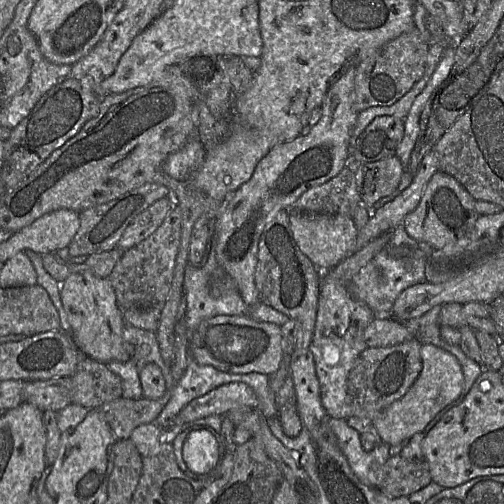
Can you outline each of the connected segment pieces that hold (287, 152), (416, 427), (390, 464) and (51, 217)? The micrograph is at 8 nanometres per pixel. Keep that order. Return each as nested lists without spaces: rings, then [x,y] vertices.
[[[350,66],[328,89],[320,106],[322,115],[318,123],[310,127],[307,134],[301,134],[294,140],[275,145],[257,164],[252,177],[230,195],[221,212],[216,215],[214,241],[217,262],[234,279],[237,289],[248,307],[260,302],[254,276],[258,243],[266,223],[280,210],[292,210],[296,201],[308,189],[326,183],[351,161],[349,145],[352,130],[358,118],[358,113],[352,108],[356,69],[356,66]]]
[[[421,344],[422,370],[411,388],[400,399],[380,411],[371,421],[381,440],[388,445],[406,443],[462,393],[464,375],[457,358],[433,344]]]
[[[400,454],[390,456],[375,472],[375,488],[393,498],[409,496],[431,482],[426,462],[411,462]]]
[[[58,209],[36,219],[14,233],[23,250],[33,250],[39,255],[64,252],[80,226],[79,214],[70,209]]]

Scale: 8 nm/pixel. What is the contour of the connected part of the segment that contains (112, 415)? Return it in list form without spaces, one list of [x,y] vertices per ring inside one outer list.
[[[170,390],[157,400],[132,400],[120,397],[103,404],[99,409],[114,437],[119,441],[129,439],[136,427],[154,423],[169,398]]]

